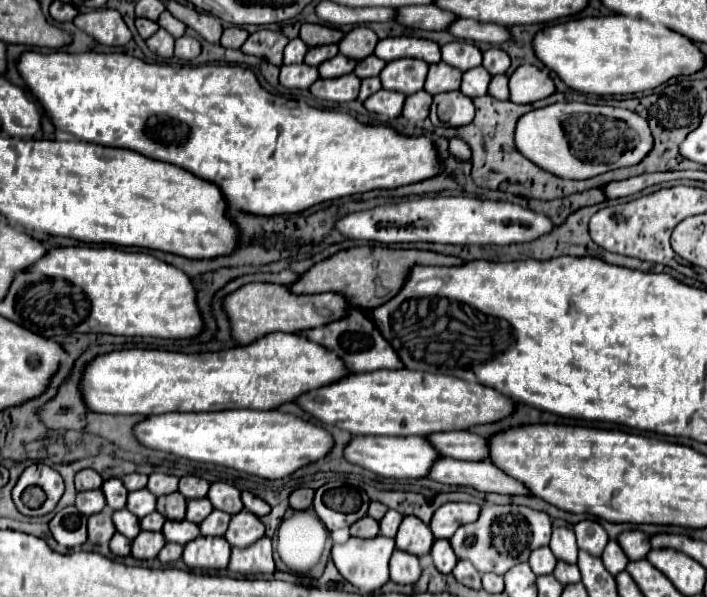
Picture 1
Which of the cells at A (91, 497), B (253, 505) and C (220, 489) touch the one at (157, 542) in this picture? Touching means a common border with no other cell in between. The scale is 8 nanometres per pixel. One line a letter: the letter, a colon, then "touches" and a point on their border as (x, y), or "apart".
A: apart
B: apart
C: apart

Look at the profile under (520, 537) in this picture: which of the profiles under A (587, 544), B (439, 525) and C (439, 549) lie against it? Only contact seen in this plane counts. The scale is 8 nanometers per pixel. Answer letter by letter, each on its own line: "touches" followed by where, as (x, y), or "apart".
A: apart
B: touches (466, 523)
C: touches (453, 549)

